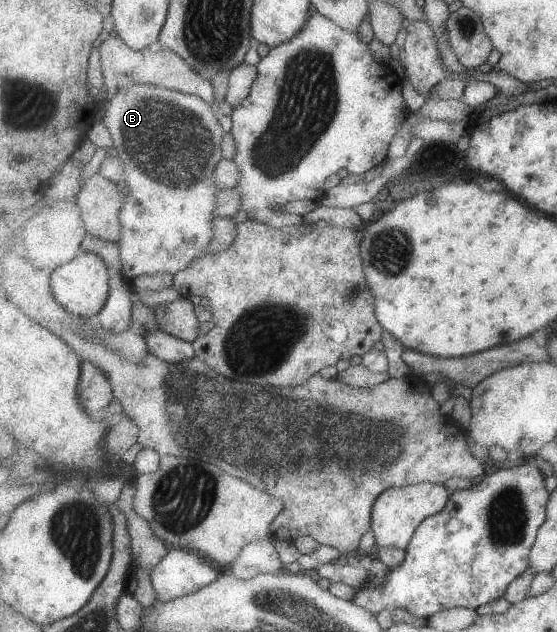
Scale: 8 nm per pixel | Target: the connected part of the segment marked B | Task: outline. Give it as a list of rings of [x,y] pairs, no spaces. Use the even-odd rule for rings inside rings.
[[[134,83],[131,88],[124,88],[117,93],[107,106],[107,111],[102,116],[106,128],[112,134],[114,147],[118,153],[117,158],[122,162],[122,170],[124,178],[130,184],[132,194],[126,198],[124,208],[120,208],[120,240],[118,240],[118,256],[122,262],[121,273],[123,278],[133,281],[140,276],[154,276],[154,274],[176,274],[182,272],[184,268],[188,268],[192,262],[196,262],[198,258],[204,255],[204,248],[208,248],[210,240],[214,236],[214,228],[212,220],[214,220],[214,208],[216,208],[217,196],[220,188],[216,186],[216,168],[222,158],[222,140],[224,140],[224,128],[220,124],[219,114],[213,105],[206,102],[196,95],[184,94],[176,90],[168,90],[168,88],[160,86],[150,86],[148,84]]]

